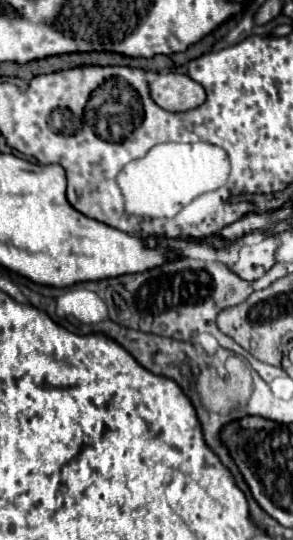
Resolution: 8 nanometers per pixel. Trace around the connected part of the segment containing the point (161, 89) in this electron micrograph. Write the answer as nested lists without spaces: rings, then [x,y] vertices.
[[[160,74],[150,84],[152,100],[170,112],[186,112],[198,108],[206,100],[204,88],[186,74]]]

